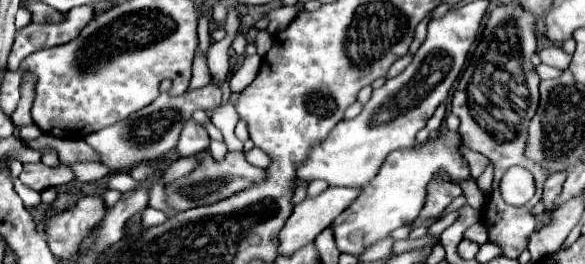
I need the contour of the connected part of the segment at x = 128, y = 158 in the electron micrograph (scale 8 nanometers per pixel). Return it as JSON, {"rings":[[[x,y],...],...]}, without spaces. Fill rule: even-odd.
{"rings":[[[206,85],[206,87],[194,89],[194,91],[186,91],[184,95],[178,95],[178,97],[170,97],[170,95],[162,93],[148,107],[132,113],[128,119],[124,119],[112,127],[106,127],[102,131],[88,135],[84,141],[96,153],[100,153],[104,165],[108,165],[112,171],[124,171],[136,163],[158,159],[160,155],[174,149],[178,143],[180,129],[188,119],[192,119],[192,113],[196,109],[212,111],[220,105],[220,101],[222,101],[222,89],[216,85]]]}

